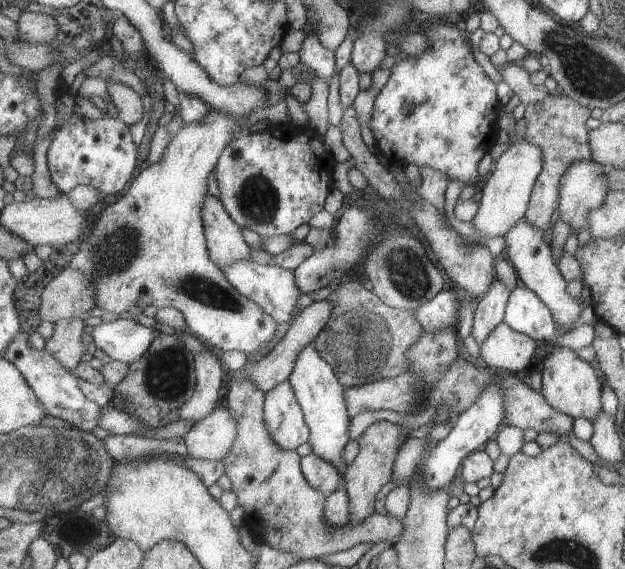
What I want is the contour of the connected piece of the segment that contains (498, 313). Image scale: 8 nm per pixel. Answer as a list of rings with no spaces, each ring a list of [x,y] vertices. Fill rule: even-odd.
[[[496,279],[489,292],[478,302],[474,313],[472,337],[479,347],[483,346],[491,332],[504,321],[511,293],[501,280]]]

